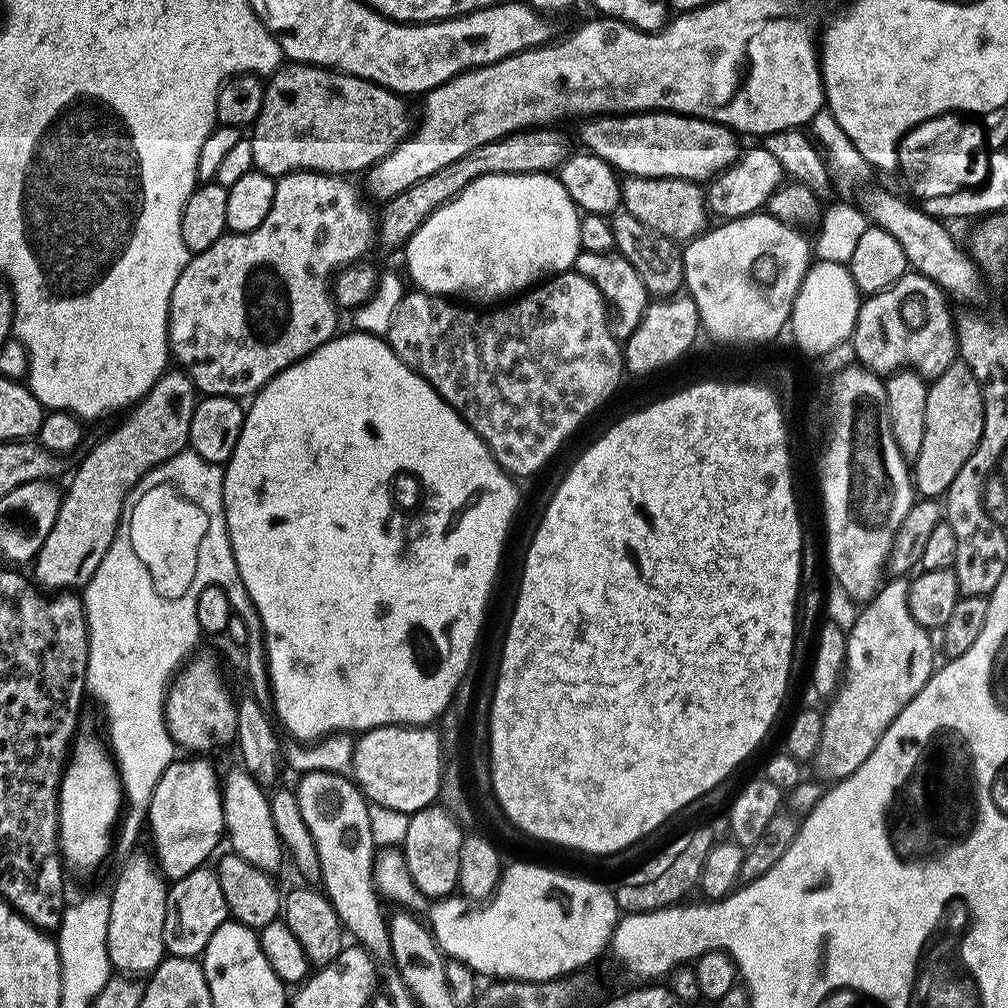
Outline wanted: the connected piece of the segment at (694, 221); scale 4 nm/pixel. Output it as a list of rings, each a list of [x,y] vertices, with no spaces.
[[[624,176],[620,186],[620,202],[623,211],[634,214],[638,222],[677,242],[692,240],[705,231],[706,222],[710,220],[705,189],[695,180]]]

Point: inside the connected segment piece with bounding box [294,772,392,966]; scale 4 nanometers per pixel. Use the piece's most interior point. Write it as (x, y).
(335, 811)

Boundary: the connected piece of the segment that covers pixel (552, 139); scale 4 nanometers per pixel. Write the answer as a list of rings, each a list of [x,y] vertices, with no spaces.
[[[537,126],[521,128],[519,132],[511,132],[500,140],[486,142],[486,146],[474,146],[470,154],[462,154],[462,158],[442,166],[442,170],[434,170],[422,182],[414,182],[402,194],[393,196],[383,205],[382,214],[378,216],[379,247],[403,249],[408,239],[416,233],[418,226],[430,218],[434,210],[438,210],[446,202],[454,199],[464,187],[483,176],[521,176],[542,172],[552,174],[560,167],[560,163],[570,154],[568,136],[559,132],[556,126]]]

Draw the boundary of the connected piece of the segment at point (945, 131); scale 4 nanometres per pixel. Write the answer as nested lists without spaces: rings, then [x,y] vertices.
[[[944,113],[934,117],[934,119],[924,120],[918,127],[914,127],[907,132],[897,148],[899,162],[897,164],[900,174],[906,178],[914,195],[920,200],[929,200],[930,198],[947,199],[947,197],[956,192],[963,191],[967,187],[975,187],[984,177],[983,167],[975,163],[976,156],[986,142],[985,129],[978,125],[966,122],[965,117],[959,113]]]

